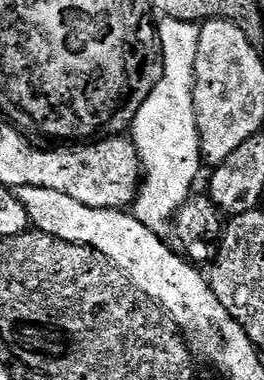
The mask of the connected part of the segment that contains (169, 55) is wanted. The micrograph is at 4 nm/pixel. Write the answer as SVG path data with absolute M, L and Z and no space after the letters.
M159 19L156 44L160 49L160 75L144 103L136 110L128 132L138 152L144 179L132 205L133 215L144 226L161 229L166 219L190 199L194 179L204 168L198 127L194 118L194 59L198 45L199 25L194 22Z

